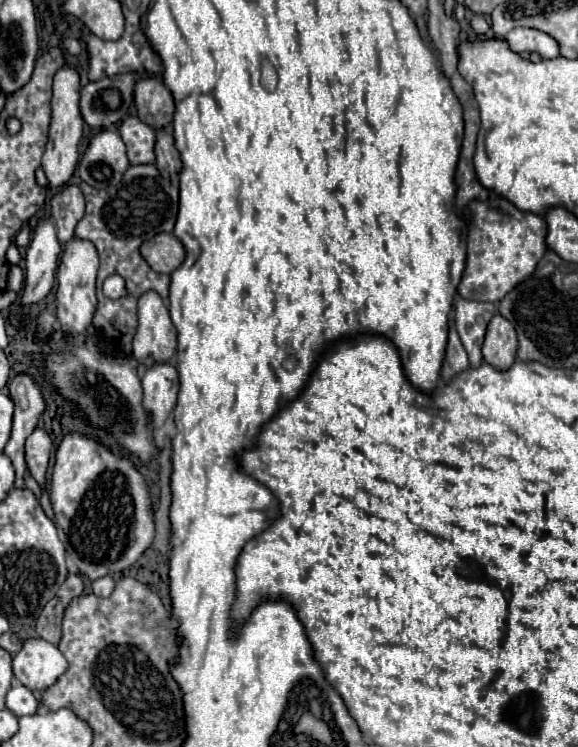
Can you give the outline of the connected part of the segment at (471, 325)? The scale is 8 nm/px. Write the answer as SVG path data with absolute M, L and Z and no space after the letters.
M460 297L454 305L454 325L460 335L460 341L468 353L470 367L476 369L482 365L482 343L490 319L498 313L494 303L482 303Z

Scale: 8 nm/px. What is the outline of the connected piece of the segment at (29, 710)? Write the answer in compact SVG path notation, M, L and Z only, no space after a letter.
M16 683L6 695L6 707L18 717L34 715L38 711L38 701L36 701L34 693L28 687Z

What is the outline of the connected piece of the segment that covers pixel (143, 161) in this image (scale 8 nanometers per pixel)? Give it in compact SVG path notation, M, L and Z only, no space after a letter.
M128 117L120 125L120 135L126 143L126 153L132 165L152 165L156 163L154 145L156 133L152 127L142 123L138 117Z

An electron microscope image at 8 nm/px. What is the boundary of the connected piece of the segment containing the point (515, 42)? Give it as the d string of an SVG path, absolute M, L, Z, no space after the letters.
M518 27L518 29L512 29L506 39L510 43L510 49L514 49L516 53L538 51L544 59L552 59L552 57L560 55L558 41L554 41L554 37L550 37L548 33L542 33L538 29Z

